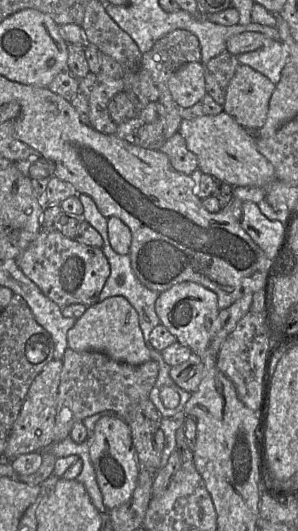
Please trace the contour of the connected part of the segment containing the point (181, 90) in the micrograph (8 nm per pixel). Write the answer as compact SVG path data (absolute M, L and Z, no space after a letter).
M191 62L181 66L168 81L173 100L180 108L189 108L205 96L205 70L201 62Z

